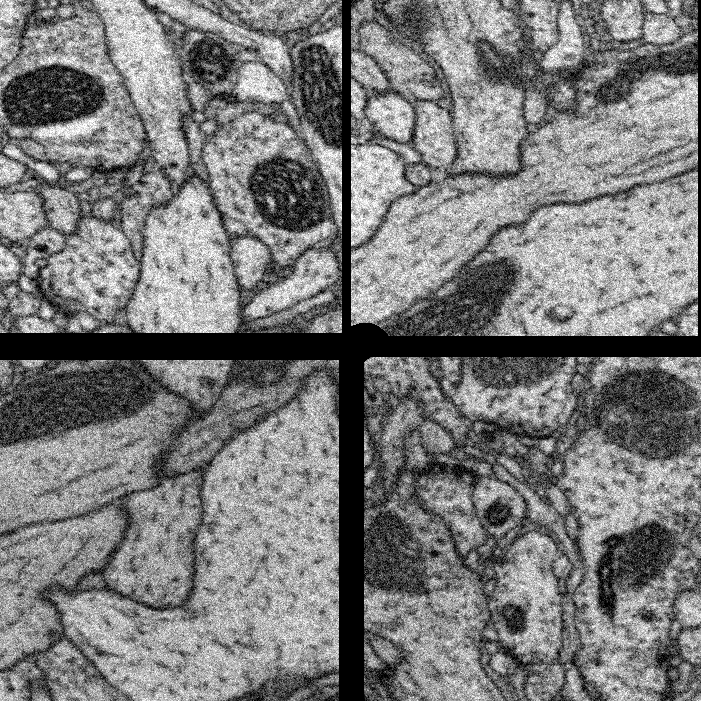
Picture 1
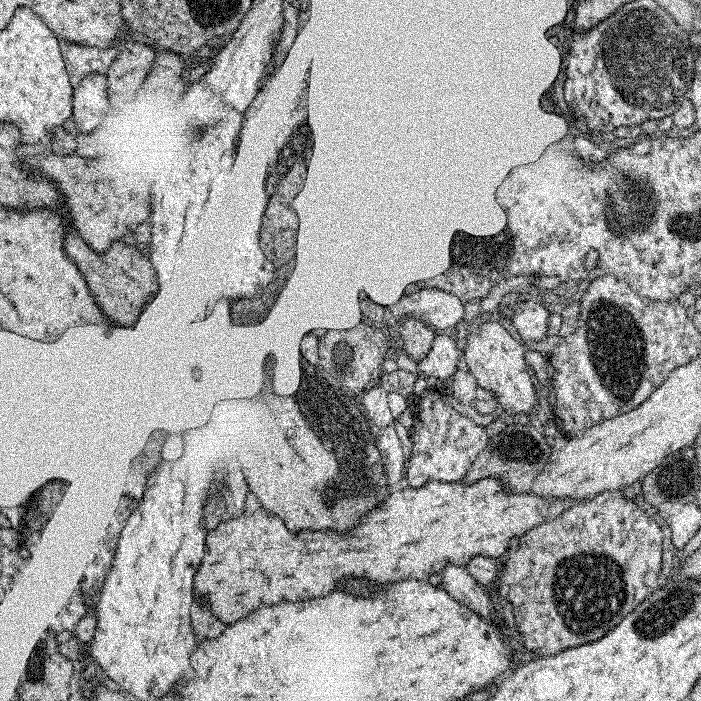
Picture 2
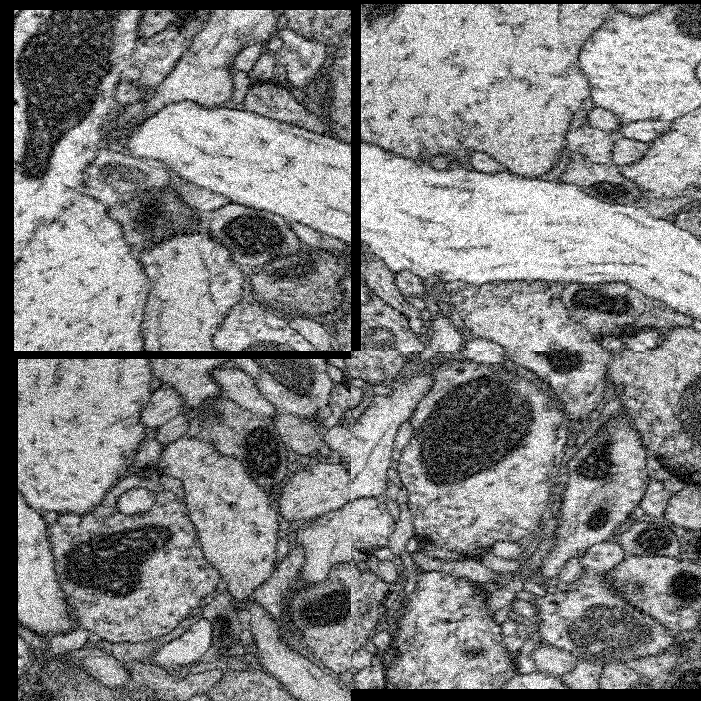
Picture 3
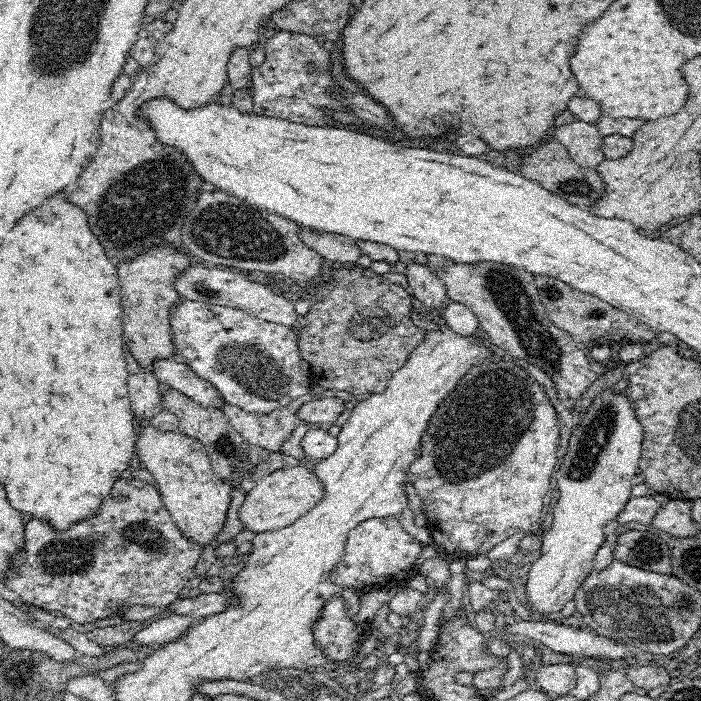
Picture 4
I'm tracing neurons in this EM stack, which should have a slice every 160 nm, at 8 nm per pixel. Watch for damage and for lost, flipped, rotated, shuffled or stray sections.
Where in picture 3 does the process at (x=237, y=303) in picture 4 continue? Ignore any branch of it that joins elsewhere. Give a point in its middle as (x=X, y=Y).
(x=313, y=331)

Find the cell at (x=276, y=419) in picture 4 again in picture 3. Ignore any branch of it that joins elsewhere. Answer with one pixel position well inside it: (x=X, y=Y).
(x=300, y=434)

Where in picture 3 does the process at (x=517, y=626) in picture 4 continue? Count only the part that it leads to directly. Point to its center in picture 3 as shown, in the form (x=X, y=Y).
(x=588, y=619)

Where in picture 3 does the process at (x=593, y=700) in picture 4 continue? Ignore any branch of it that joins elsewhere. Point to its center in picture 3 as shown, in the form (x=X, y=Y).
(x=618, y=677)

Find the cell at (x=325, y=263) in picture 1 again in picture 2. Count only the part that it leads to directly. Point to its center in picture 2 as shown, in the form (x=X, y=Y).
(x=463, y=586)

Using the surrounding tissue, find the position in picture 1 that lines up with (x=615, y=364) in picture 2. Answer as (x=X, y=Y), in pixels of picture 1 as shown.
(x=77, y=100)

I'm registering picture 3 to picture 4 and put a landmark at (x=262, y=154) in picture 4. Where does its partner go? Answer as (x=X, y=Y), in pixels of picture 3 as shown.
(x=284, y=165)

